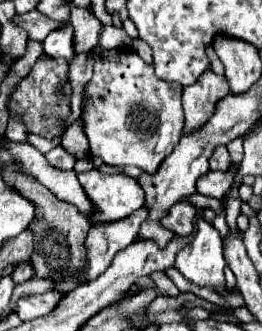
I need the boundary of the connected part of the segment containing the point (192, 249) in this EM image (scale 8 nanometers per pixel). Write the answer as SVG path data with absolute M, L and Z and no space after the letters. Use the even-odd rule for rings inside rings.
M197 220L195 228L195 238L175 256L175 268L193 284L211 290L225 288L225 258L219 232L205 220Z

